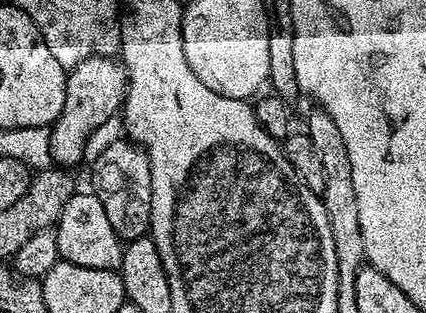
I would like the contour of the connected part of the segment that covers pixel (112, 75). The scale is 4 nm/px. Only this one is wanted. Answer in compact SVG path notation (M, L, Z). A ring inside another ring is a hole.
M89 57L78 68L69 70L64 107L50 129L50 150L55 166L71 167L70 165L81 163L82 156L86 153L86 140L105 121L119 116L126 103L127 84L126 66L114 57Z

